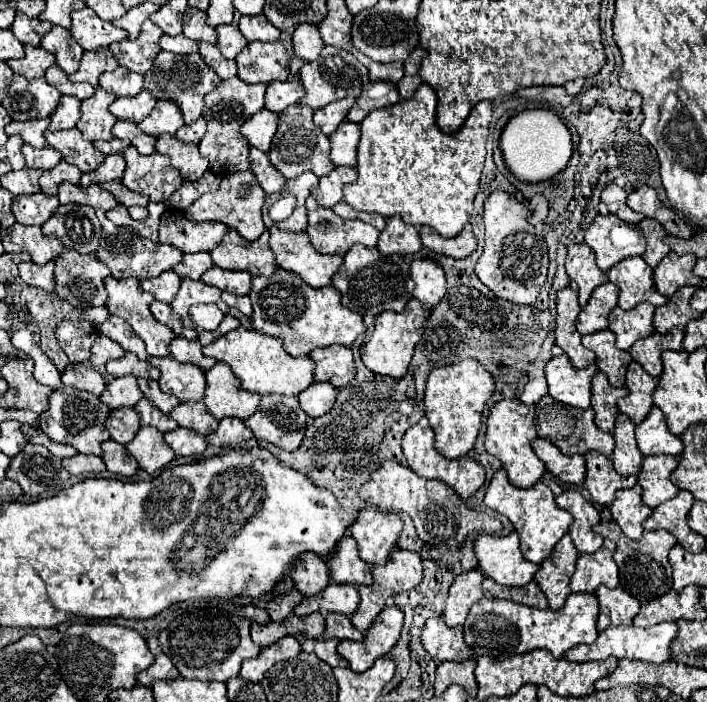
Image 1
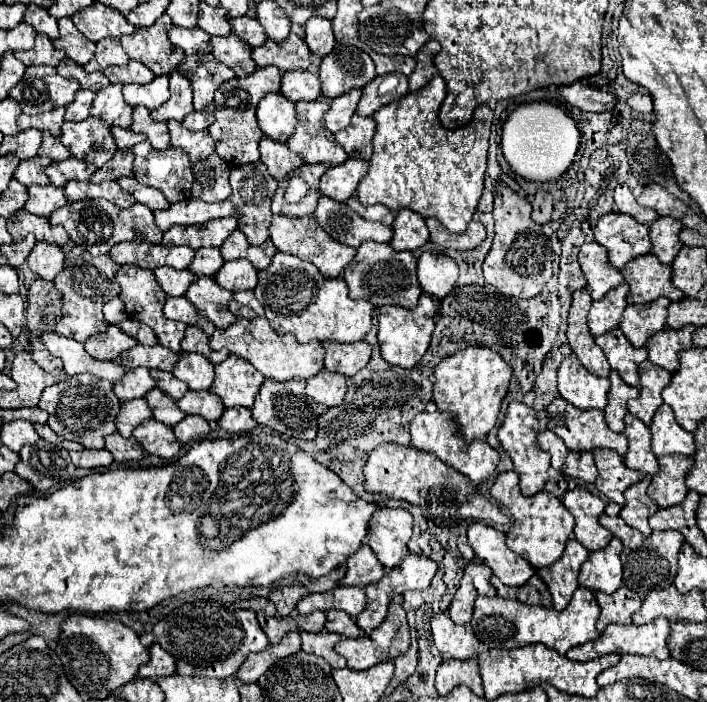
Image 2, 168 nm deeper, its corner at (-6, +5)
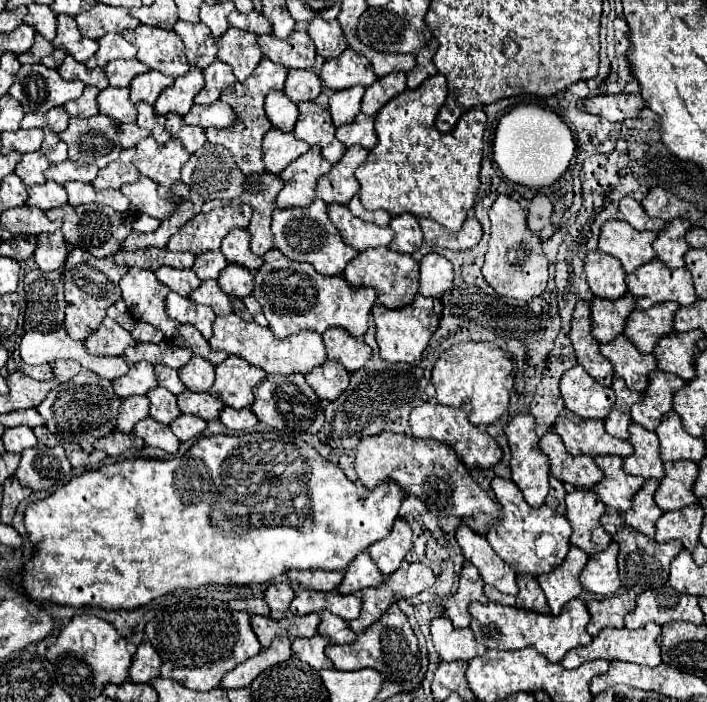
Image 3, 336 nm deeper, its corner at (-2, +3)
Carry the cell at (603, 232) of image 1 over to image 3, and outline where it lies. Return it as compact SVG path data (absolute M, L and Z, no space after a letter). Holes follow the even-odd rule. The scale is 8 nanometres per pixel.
M609 220L603 224L599 234L599 250L615 256L623 270L631 272L655 258L655 250L651 248L655 238L655 232L635 230L623 220Z

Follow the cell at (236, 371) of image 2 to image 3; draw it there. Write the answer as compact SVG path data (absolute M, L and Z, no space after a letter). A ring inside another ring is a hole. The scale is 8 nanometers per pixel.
M229 356L225 362L217 364L215 374L217 378L209 392L231 408L251 406L253 388L267 376L261 368L245 362L239 356Z

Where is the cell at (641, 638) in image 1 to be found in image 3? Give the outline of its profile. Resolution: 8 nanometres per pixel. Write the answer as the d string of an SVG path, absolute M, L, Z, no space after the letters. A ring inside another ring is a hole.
M647 624L639 630L629 630L629 628L603 628L589 646L579 646L575 650L571 650L561 664L565 668L579 668L583 662L587 660L597 660L597 658L605 658L605 660L627 660L627 662L637 662L637 664L645 664L645 666L657 666L661 662L661 650L657 644L657 638L661 634L661 626L659 624Z

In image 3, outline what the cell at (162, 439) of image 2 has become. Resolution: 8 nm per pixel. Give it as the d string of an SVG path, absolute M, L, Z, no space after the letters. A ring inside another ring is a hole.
M145 418L143 422L139 422L133 428L133 434L139 436L139 438L143 438L147 446L161 448L161 450L165 450L169 454L175 454L177 448L179 448L179 440L171 432L171 428L165 426L165 424L155 422L153 418Z

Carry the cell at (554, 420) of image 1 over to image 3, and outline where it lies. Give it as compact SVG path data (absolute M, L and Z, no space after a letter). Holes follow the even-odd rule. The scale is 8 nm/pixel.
M563 410L563 414L559 414L559 420L555 420L553 432L557 432L563 438L567 452L573 456L617 454L625 458L633 452L633 446L627 440L619 440L605 432L603 420L579 418L571 410Z

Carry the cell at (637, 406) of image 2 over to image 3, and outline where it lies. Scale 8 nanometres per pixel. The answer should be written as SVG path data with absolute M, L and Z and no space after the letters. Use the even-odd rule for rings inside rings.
M653 370L649 374L649 386L643 394L643 402L635 404L631 408L631 418L633 422L641 424L647 430L655 430L661 422L661 416L671 410L671 398L673 392L683 388L685 380L681 380L675 374L663 372L663 370Z

